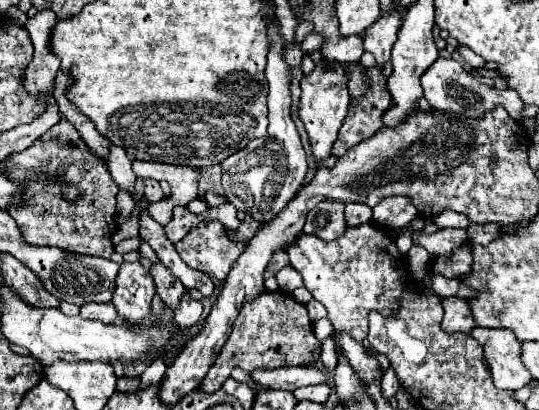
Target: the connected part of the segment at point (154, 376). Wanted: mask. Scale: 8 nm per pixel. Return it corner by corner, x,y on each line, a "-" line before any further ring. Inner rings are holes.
161,358
154,359
141,375
141,384
138,390
143,390
153,383
161,381
166,371
166,365

